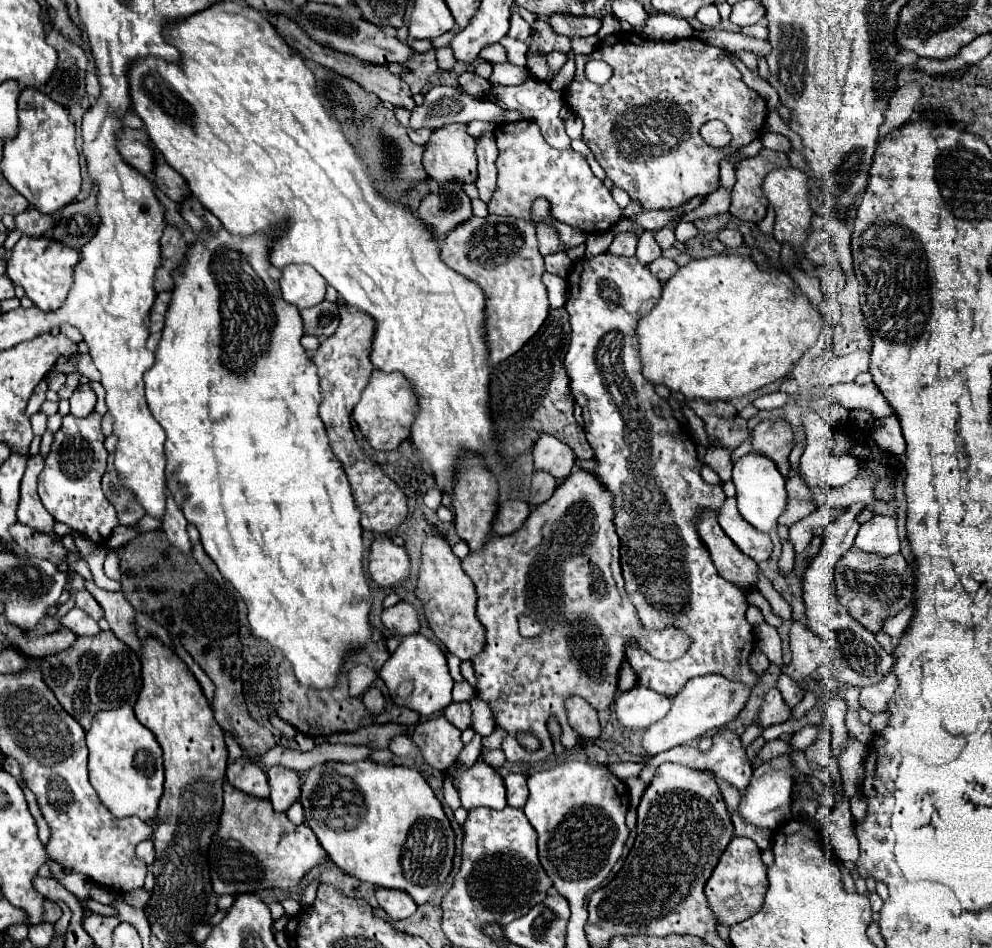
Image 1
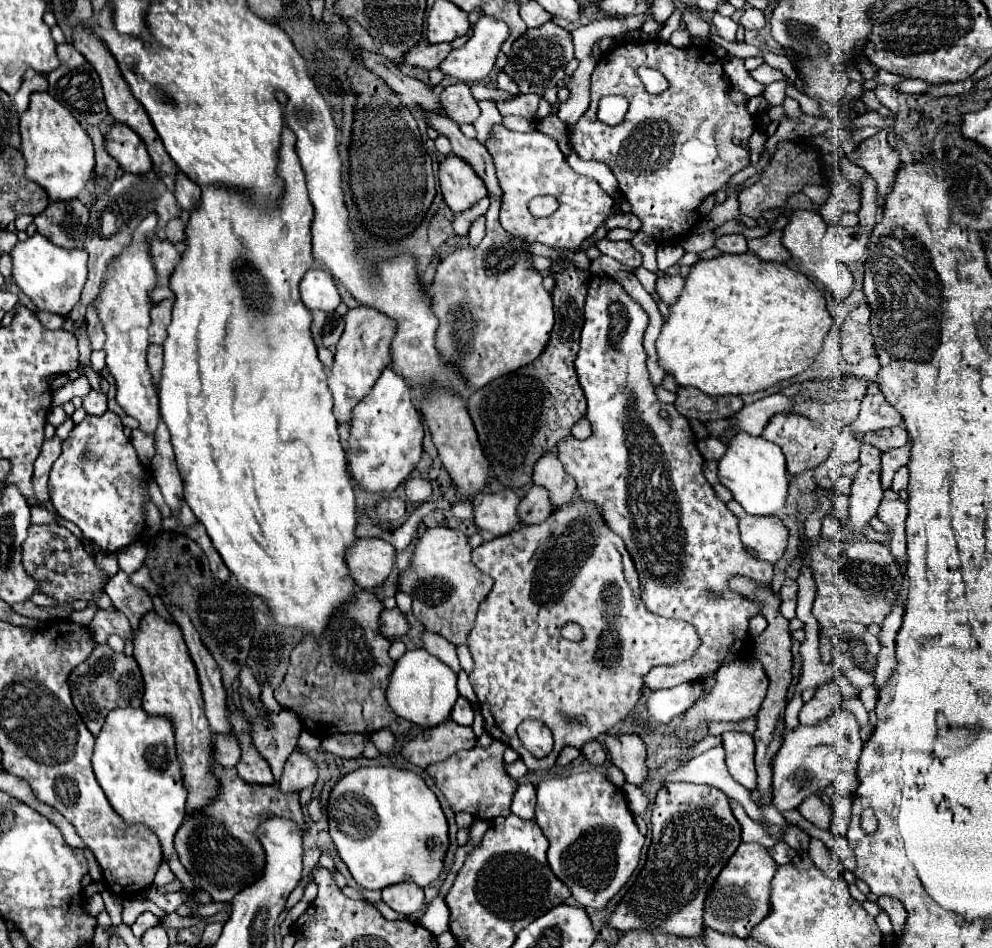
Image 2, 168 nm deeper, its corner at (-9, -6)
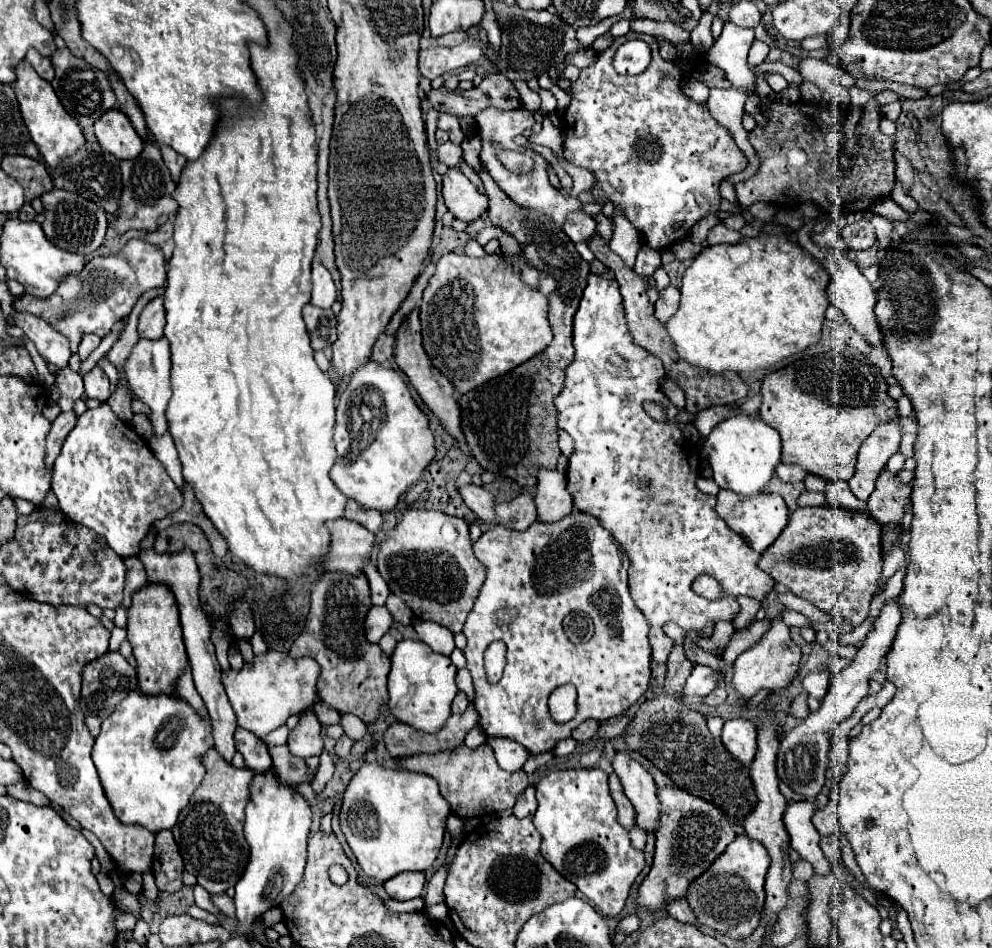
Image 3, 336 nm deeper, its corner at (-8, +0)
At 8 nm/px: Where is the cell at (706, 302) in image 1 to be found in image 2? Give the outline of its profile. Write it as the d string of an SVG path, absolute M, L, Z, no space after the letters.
M742 253L742 255L720 255L716 259L700 259L696 265L692 265L688 277L686 277L686 287L682 291L682 295L678 297L678 301L670 307L670 315L662 327L662 333L656 341L656 349L658 349L658 365L670 373L676 381L676 385L680 387L696 387L702 393L710 395L710 397L720 397L720 395L748 395L748 393L756 393L756 391L764 391L780 381L786 381L790 377L800 375L802 371L806 371L814 357L820 353L824 337L828 335L832 327L832 317L830 311L826 307L824 301L824 293L820 287L816 287L806 275L790 269L784 263L772 263L772 261L762 261L758 259L754 253Z

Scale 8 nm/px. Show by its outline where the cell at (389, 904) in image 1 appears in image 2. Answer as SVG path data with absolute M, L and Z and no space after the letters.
M400 883L382 889L382 901L400 915L414 915L424 903L424 891L414 883Z

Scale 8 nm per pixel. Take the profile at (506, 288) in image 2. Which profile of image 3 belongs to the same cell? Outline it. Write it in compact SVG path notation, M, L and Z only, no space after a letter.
M447 253L437 261L435 275L429 279L421 301L421 335L425 353L431 363L453 383L459 395L495 379L513 367L539 355L553 339L547 323L547 299L537 289L527 287L519 275L505 263L503 255L473 259L467 255Z

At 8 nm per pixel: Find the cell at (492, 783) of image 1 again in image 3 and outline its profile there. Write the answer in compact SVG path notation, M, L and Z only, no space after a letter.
M463 745L445 753L409 755L399 759L399 767L431 775L439 783L441 795L449 801L451 811L461 819L473 819L473 817L483 817L503 809L511 809L517 801L517 795L525 791L525 787L529 785L525 771L517 771L517 773L503 771L497 765L493 757L493 749L489 745L481 745L477 749L467 749Z

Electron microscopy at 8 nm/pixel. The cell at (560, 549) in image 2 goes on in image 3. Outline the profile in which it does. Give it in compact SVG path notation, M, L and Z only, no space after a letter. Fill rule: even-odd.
M573 511L571 515L551 525L537 521L523 533L507 527L491 527L473 545L473 551L485 567L485 581L463 627L467 637L467 647L463 653L467 657L467 669L473 675L473 707L477 709L479 717L477 725L485 735L513 739L521 743L531 755L537 755L551 751L585 719L605 721L609 717L617 717L643 697L651 677L651 645L647 639L649 625L633 603L627 581L621 577L621 547L595 517ZM571 611L585 611L591 615L595 633L589 643L573 645L567 639L563 631L563 619ZM497 639L507 645L507 665L503 679L497 685L491 685L485 677L483 653ZM565 683L573 683L577 689L577 715L573 721L557 723L549 715L547 699L553 689Z

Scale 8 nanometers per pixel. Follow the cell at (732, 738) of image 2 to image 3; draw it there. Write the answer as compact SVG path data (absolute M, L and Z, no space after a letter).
M729 719L723 725L723 745L731 751L731 755L743 765L751 765L757 753L757 725L749 719Z

